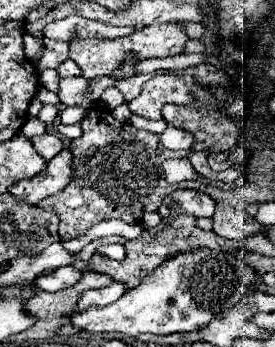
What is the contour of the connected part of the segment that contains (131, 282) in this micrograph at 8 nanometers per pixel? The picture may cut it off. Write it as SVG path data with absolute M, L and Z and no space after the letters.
M181 214L181 216L169 216L163 218L155 228L143 230L139 238L129 240L123 244L125 246L125 258L123 260L111 260L103 254L93 254L93 258L89 260L87 268L83 268L83 272L93 270L99 274L107 274L111 276L111 280L115 282L123 282L125 284L125 292L129 292L129 288L135 288L145 276L149 276L149 272L153 272L155 268L159 268L159 264L163 264L165 260L169 260L167 256L175 256L177 252L191 252L197 248L209 248L209 250L231 250L237 246L237 240L227 240L227 238L219 238L215 232L205 232L201 228L195 226L195 218Z

